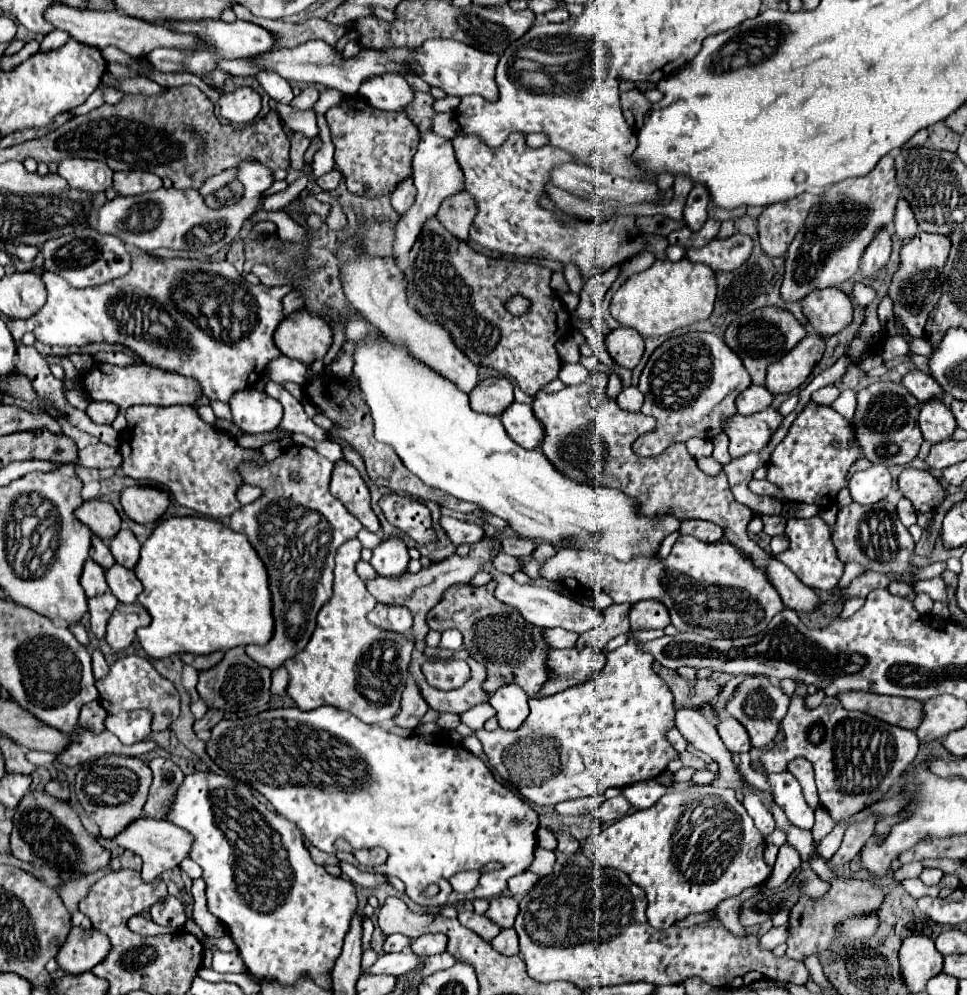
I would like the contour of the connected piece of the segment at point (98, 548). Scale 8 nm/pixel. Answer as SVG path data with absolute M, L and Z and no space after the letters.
M92 537L92 549L90 549L90 557L104 569L110 569L116 561L114 561L114 555L110 553L108 545L100 539L100 537Z

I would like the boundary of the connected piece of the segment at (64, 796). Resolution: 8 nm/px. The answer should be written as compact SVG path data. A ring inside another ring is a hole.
M50 781L46 785L46 793L60 799L60 801L70 801L70 789L66 781Z

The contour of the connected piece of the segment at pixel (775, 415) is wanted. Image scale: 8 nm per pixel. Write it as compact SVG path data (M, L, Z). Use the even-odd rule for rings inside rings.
M774 407L756 413L756 417L734 415L724 429L724 433L730 437L730 455L738 457L746 453L760 453L764 447L768 447L782 421L784 417Z

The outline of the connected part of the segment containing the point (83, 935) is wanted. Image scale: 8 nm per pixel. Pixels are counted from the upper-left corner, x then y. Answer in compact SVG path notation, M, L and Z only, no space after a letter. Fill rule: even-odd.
M72 927L56 955L56 961L68 975L82 975L102 963L108 953L110 941L104 933L98 933L96 929Z

